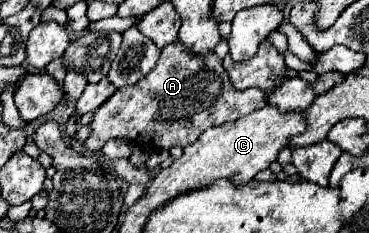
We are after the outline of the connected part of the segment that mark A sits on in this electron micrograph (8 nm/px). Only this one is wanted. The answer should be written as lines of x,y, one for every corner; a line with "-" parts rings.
175,42
169,44
161,50
161,58
155,64
155,68
137,84
127,86
127,88
119,88
109,100
107,104
101,104
101,108
97,108
93,112
93,120
91,120
91,136
83,142
83,148
87,152
97,152
107,140
111,138
123,138
123,140
131,140
131,142
139,142
139,144
151,144
157,148
173,148
173,146
185,146
191,144
199,138
201,132
205,132
207,128
237,120
239,116
245,116
249,112
255,112
259,108
265,106
265,94
259,88
247,88
245,92
239,92
231,86
229,76
221,64
221,60
215,56
215,52
209,52
207,56
195,56
191,52
187,52
183,48
183,44

